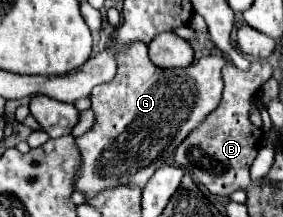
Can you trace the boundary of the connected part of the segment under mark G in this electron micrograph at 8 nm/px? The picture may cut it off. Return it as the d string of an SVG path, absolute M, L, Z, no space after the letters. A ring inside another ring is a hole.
M142 42L128 44L116 54L118 72L108 84L92 90L94 126L76 144L82 152L82 176L76 190L98 194L118 184L144 186L162 164L170 162L174 148L194 130L218 104L222 96L220 70L226 66L224 56L210 54L182 70L156 68L148 58L148 46Z

